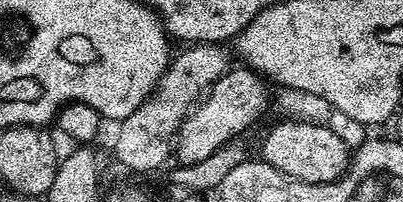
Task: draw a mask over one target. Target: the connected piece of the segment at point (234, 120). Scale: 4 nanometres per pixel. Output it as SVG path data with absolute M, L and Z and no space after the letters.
M248 66L230 67L229 71L193 105L185 116L175 141L175 160L178 165L202 162L229 140L248 133L247 130L271 108L271 88L264 76Z

